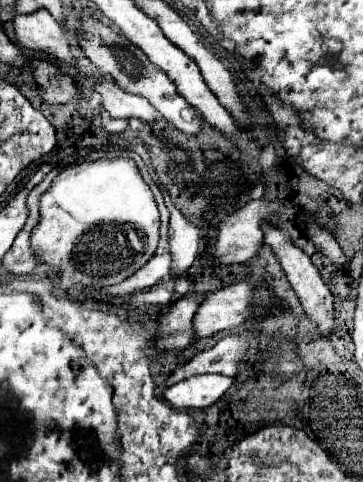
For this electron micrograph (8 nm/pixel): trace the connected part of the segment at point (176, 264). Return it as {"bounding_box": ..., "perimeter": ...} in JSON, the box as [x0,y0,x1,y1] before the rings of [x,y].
{"bounding_box":[169,212,199,278],"perimeter":[[[171,212],[169,220],[169,254],[173,258],[173,278],[187,272],[199,248],[199,228],[187,222],[181,212]]]}

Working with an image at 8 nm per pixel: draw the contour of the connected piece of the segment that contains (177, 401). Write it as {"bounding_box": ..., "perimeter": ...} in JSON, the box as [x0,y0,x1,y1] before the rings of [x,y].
{"bounding_box":[163,374,233,408],"perimeter":[[[221,374],[193,376],[171,388],[165,388],[163,396],[175,408],[209,408],[225,394],[231,384],[233,378]]]}

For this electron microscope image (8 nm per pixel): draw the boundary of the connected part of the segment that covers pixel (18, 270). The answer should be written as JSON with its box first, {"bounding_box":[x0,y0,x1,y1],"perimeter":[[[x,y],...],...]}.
{"bounding_box":[3,224,39,274],"perimeter":[[[27,224],[21,228],[21,234],[17,234],[11,250],[5,254],[3,258],[3,268],[7,270],[7,274],[31,274],[39,262],[35,258],[35,254],[31,254],[29,248],[29,230]]]}

